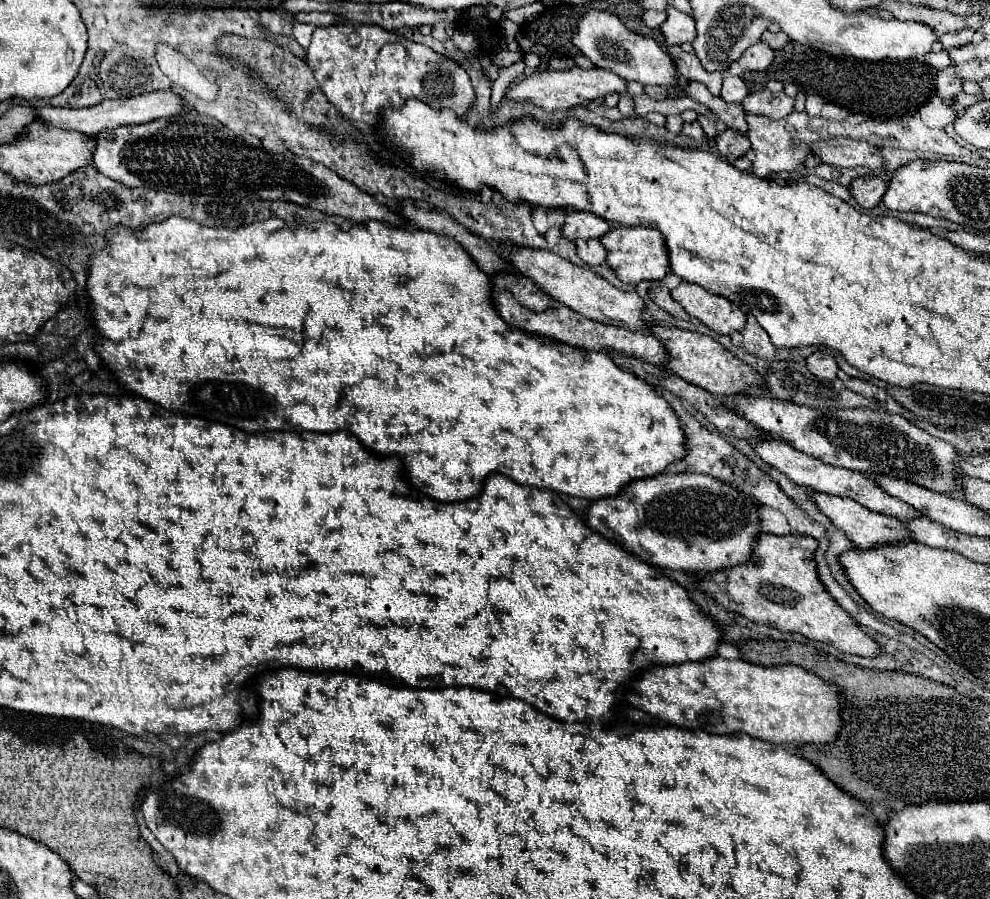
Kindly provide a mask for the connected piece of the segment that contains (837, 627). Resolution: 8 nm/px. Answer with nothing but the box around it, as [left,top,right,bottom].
[694,532,878,656]

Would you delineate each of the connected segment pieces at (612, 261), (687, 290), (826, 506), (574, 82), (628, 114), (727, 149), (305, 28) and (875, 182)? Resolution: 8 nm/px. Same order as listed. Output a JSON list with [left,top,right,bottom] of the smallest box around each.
[[600,226,672,284],[672,282,746,336],[810,492,910,548],[506,68,626,112],[618,96,638,118],[716,128,750,158],[292,21,316,48],[850,176,888,210]]

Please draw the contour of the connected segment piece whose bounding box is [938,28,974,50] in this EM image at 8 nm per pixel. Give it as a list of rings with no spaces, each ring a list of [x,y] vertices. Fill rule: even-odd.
[[[966,28],[966,30],[960,30],[960,32],[948,32],[948,34],[942,34],[938,40],[942,42],[942,46],[948,50],[948,48],[954,48],[954,46],[964,46],[972,40],[974,36],[974,30]]]

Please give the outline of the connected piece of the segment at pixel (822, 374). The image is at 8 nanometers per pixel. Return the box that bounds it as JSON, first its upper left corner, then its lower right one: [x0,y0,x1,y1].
[806,352,836,380]

